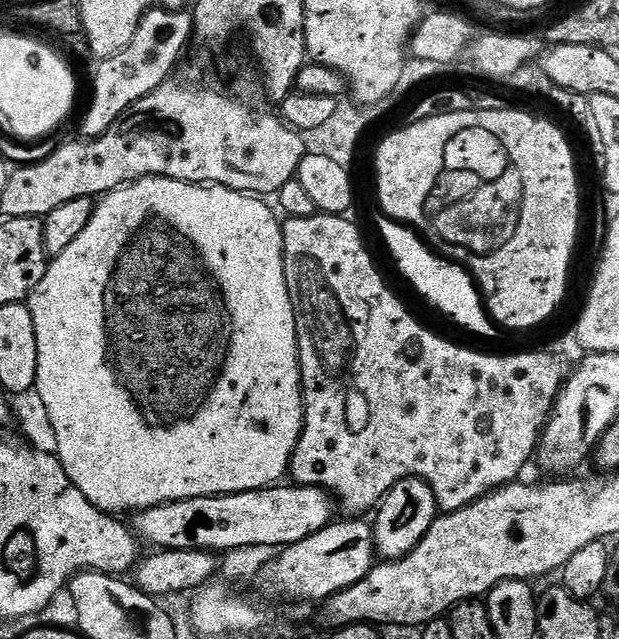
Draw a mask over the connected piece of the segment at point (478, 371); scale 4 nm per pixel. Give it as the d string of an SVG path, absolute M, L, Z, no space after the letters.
M317 211L312 217L287 217L282 222L285 283L289 287L295 308L295 326L299 336L299 374L303 380L303 434L291 456L290 480L297 485L315 485L318 489L328 490L338 508L342 512L344 509L347 512L344 514L347 515L370 514L386 497L387 492L407 477L420 477L422 481L427 481L435 496L435 504L443 513L452 513L461 507L472 505L488 493L518 482L519 472L536 456L547 418L551 416L555 400L559 398L559 390L563 388L564 362L559 357L552 360L551 357L543 356L492 360L452 348L450 343L443 344L430 333L423 332L396 304L391 293L384 289L383 282L376 276L375 268L372 268L376 258L367 250L362 231L349 218L347 215Z

